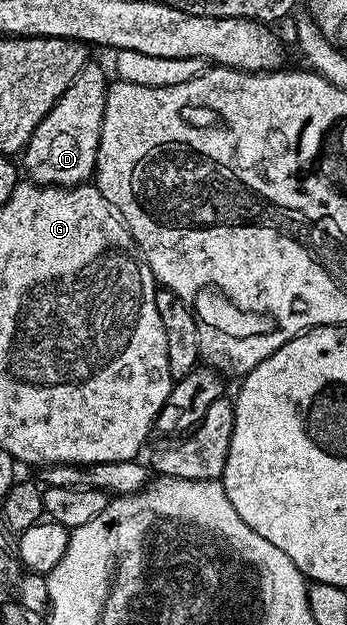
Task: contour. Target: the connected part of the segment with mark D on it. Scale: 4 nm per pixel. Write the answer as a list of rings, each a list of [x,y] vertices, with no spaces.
[[[88,63],[72,79],[68,91],[60,95],[52,111],[44,115],[40,127],[32,131],[32,139],[21,154],[20,165],[29,180],[36,185],[69,187],[85,185],[95,176],[107,88],[105,71],[94,63]]]

